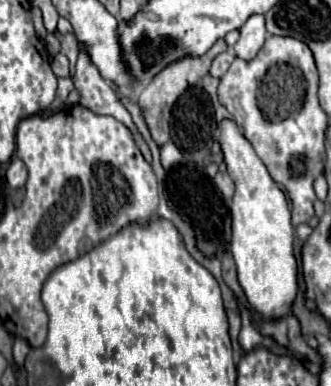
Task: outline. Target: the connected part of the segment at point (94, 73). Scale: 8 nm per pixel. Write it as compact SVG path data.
M80 46L80 52L78 52L74 84L76 84L76 90L80 92L80 104L94 110L96 114L110 114L110 116L118 118L132 132L132 136L136 140L136 146L140 148L142 156L148 162L152 162L150 148L148 148L146 140L140 136L140 132L136 130L134 122L130 118L130 112L124 108L122 102L118 102L118 96L112 90L112 86L106 80L102 80L96 66L90 62L84 46Z

